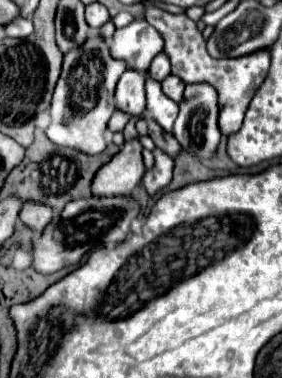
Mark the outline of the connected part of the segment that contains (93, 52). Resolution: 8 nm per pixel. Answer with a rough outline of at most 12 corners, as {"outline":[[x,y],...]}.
{"outline":[[92,31],[64,55],[46,137],[106,149],[124,61]]}

